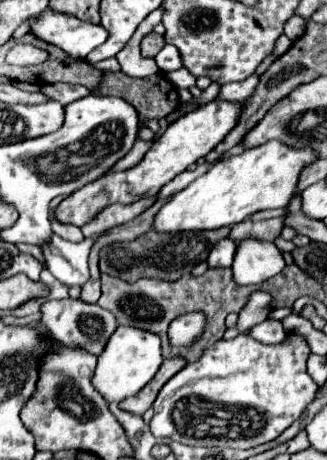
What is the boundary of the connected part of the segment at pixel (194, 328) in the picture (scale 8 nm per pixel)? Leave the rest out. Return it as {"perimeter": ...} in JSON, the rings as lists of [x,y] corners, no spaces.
{"perimeter":[[[203,313],[181,315],[169,325],[169,341],[171,345],[189,345],[203,333],[203,327],[205,327]]]}

